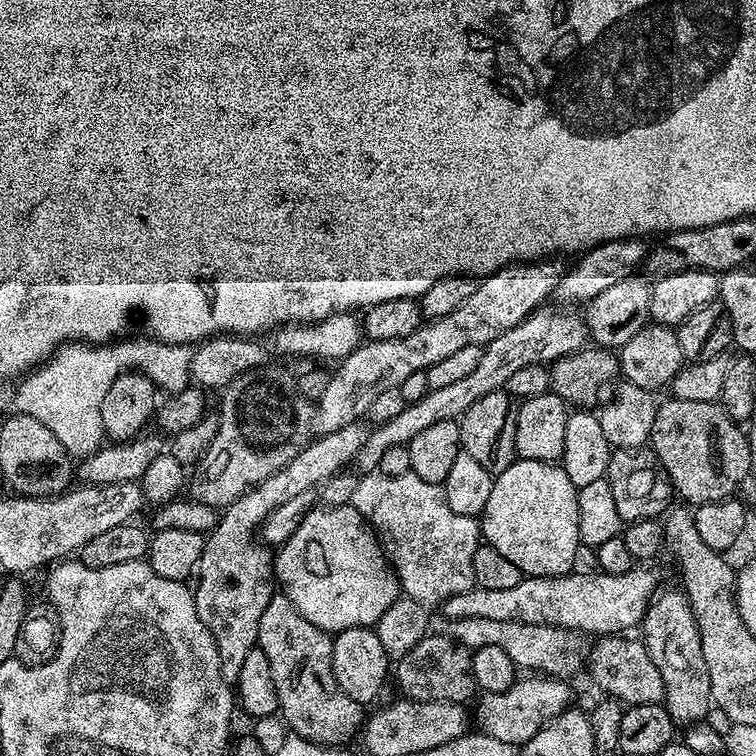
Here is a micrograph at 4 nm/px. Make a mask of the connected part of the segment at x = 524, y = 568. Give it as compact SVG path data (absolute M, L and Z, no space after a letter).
M517 459L515 464L499 473L492 481L490 502L482 513L482 536L498 554L514 562L524 576L567 576L575 566L575 552L581 546L578 534L578 489L559 463Z

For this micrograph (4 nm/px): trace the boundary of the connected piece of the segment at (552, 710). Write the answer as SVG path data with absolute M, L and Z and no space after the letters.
M532 674L527 678L517 679L516 684L510 686L510 690L483 693L475 701L475 727L490 738L498 738L498 742L522 746L530 738L534 738L534 734L538 734L538 730L555 716L569 711L571 704L568 703L572 700L572 692L568 686L563 680Z

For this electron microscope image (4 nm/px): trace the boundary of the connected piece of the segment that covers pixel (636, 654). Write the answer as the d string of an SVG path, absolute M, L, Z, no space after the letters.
M624 634L605 635L598 644L592 644L586 657L586 672L592 675L592 680L611 699L617 700L620 704L627 706L630 704L658 704L664 698L664 683L662 674L658 674L658 666L654 666L654 661L650 659L650 654L646 650L643 639L627 640L629 637Z

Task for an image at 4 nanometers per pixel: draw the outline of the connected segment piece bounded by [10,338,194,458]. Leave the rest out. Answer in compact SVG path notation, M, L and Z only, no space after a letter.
M121 338L103 346L83 342L69 342L63 345L64 364L45 362L39 365L38 370L25 375L19 381L20 389L17 387L12 393L11 411L22 416L38 418L38 422L42 422L42 426L49 428L50 434L54 434L54 438L58 438L58 442L62 442L62 446L68 451L69 456L73 458L91 456L102 447L100 407L102 398L106 398L106 390L110 390L110 385L114 383L114 378L118 378L123 372L141 372L146 378L152 380L157 389L164 391L165 388L165 393L168 394L181 392L182 389L189 387L193 345L167 344L151 338L132 339Z

